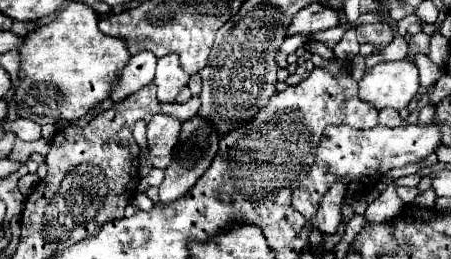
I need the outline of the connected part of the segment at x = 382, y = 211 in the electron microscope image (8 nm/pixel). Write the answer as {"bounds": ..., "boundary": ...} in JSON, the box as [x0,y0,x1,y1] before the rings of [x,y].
{"bounds":[365,185,403,223],"boundary":[[[387,185],[387,189],[377,197],[377,201],[369,203],[365,211],[365,219],[367,223],[373,223],[377,219],[389,219],[389,215],[397,215],[401,207],[403,207],[403,201],[399,199],[395,185]]]}

